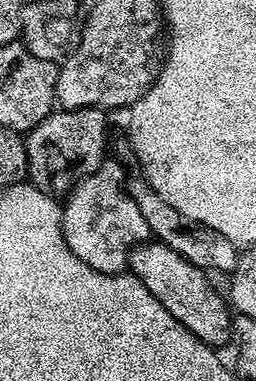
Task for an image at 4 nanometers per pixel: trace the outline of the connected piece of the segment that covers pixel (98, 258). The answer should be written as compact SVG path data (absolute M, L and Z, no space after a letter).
M113 157L107 158L91 175L83 177L65 196L62 232L69 250L76 253L80 261L105 275L125 272L131 249L151 238L148 221L144 221L140 208L130 196L128 174Z

